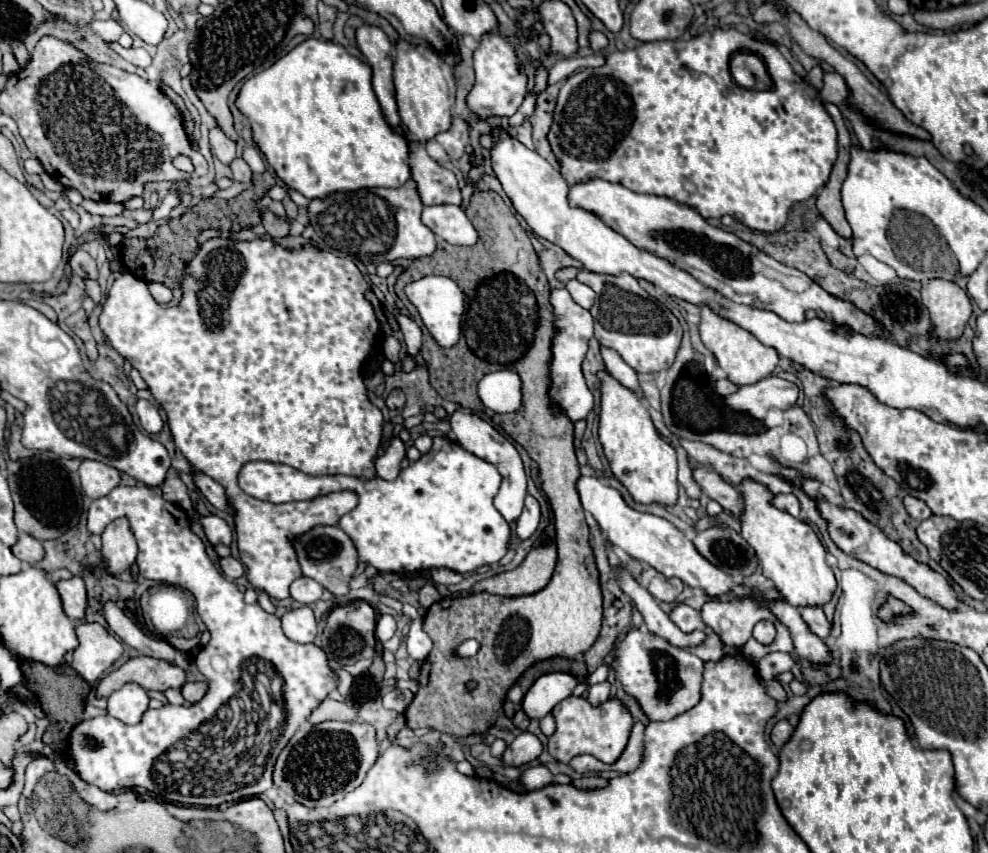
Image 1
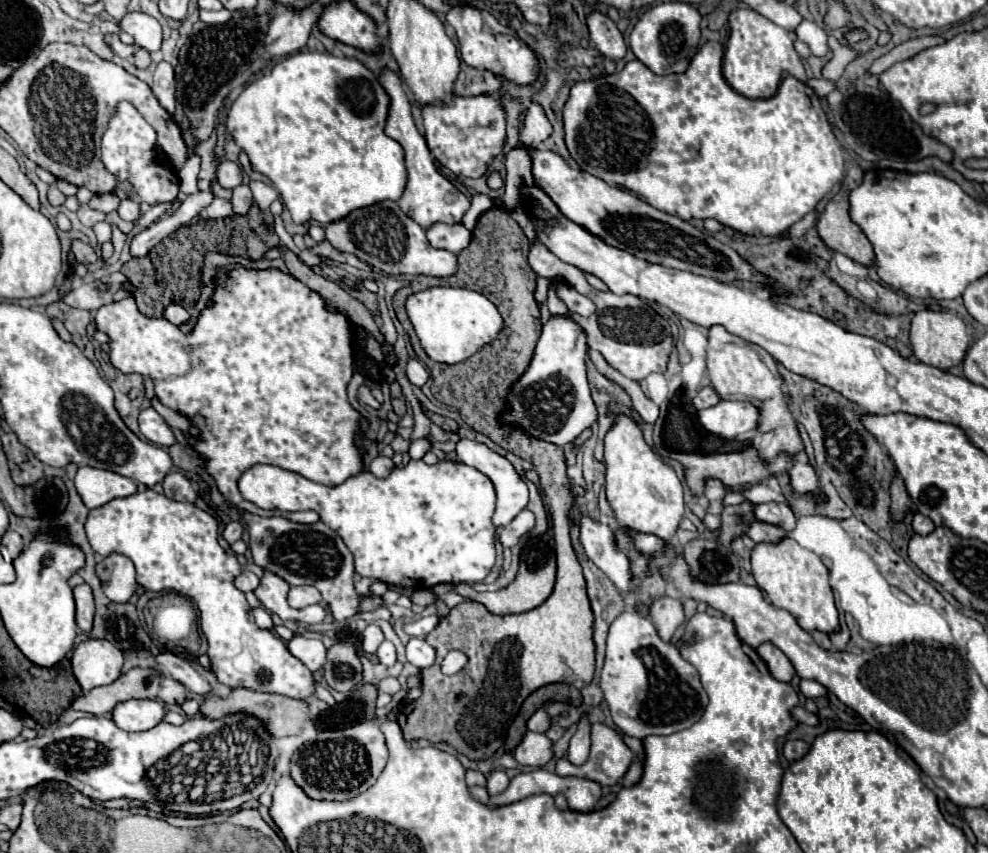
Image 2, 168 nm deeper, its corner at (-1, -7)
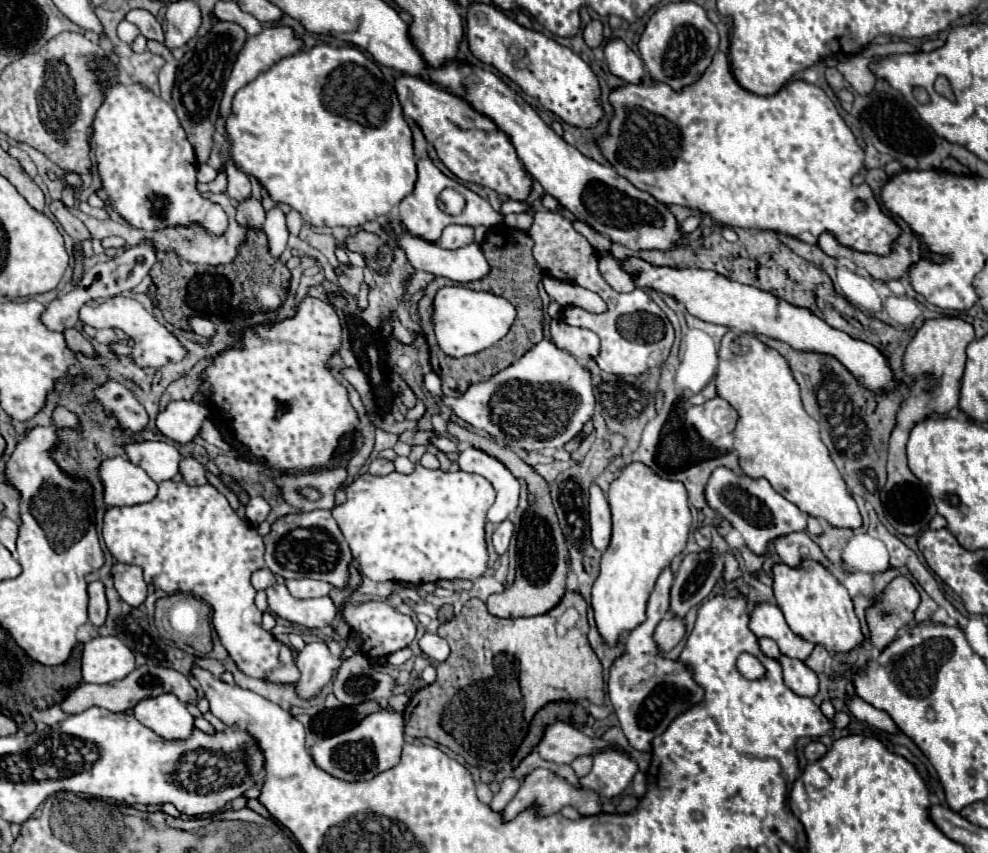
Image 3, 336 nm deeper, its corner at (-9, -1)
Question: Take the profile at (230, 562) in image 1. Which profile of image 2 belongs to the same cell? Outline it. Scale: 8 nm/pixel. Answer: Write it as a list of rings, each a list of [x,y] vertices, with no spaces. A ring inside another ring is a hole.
[[[243,571],[239,577],[235,577],[235,587],[241,591],[253,591],[259,585],[259,577],[251,571]]]

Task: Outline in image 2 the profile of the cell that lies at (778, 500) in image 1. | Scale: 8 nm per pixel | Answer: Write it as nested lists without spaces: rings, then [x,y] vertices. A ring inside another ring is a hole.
[[[763,503],[755,505],[755,519],[779,525],[785,531],[791,531],[795,527],[795,513],[787,503]]]

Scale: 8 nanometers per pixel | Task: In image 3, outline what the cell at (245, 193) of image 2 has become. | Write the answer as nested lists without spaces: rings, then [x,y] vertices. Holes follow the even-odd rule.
[[[247,199],[243,203],[239,203],[237,207],[237,223],[247,227],[247,229],[255,229],[261,231],[263,223],[265,223],[265,209],[257,199]]]

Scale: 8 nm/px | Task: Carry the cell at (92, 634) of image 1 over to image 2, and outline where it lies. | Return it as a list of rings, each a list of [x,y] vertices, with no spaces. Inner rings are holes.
[[[87,639],[75,647],[71,665],[83,693],[89,693],[99,685],[113,683],[121,675],[123,653],[107,639]]]

